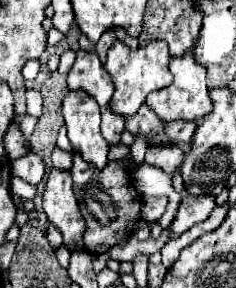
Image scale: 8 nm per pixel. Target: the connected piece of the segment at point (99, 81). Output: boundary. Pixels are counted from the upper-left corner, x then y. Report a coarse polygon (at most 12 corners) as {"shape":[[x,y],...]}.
{"shape":[[77,52],[67,76],[71,90],[85,90],[101,108],[113,80],[95,52]]}

